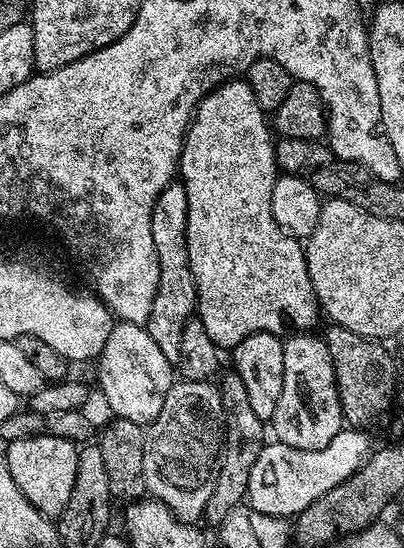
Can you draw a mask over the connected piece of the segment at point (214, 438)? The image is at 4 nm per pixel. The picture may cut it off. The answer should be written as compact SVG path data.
M177 380L174 381L173 387L167 392L167 400L163 400L163 412L159 412L159 416L148 427L147 437L145 439L145 451L143 452L143 480L145 481L145 488L148 497L162 502L163 505L165 505L165 507L168 508L181 522L197 524L205 517L207 499L211 496L211 488L215 488L217 468L221 465L221 448L225 444L226 413L227 411L223 408L221 391L212 381L206 380L204 382L187 382L184 380Z

